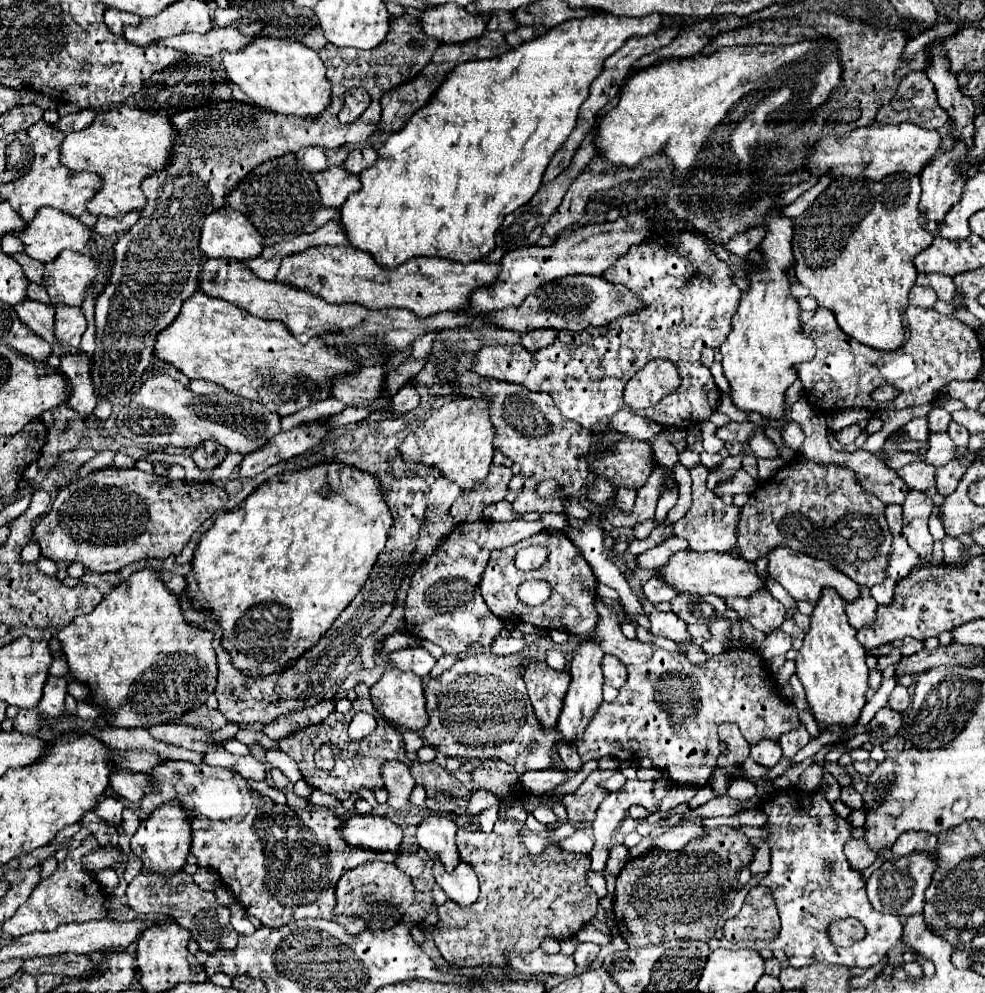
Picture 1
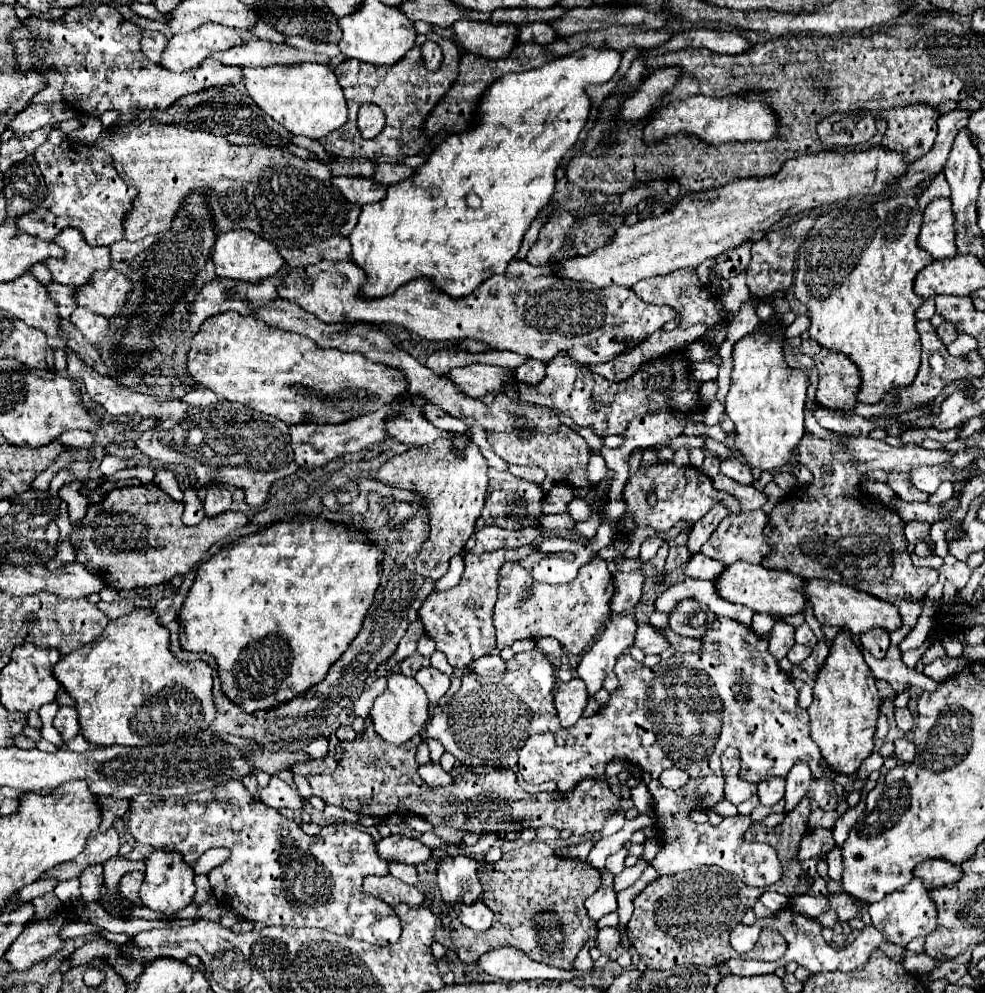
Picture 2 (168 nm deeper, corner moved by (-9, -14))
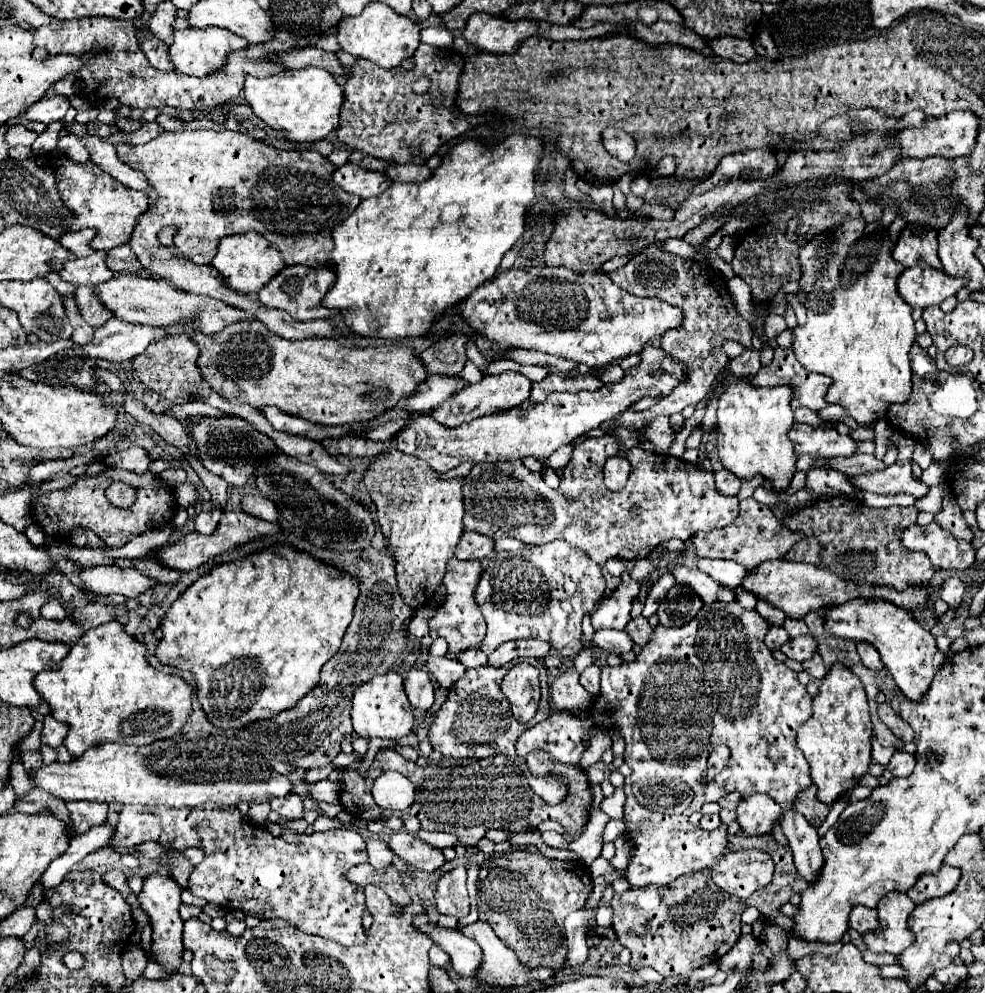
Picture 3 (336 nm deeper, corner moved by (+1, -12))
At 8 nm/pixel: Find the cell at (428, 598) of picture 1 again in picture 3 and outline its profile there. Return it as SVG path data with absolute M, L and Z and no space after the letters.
M448 560L448 570L446 570L446 602L436 610L434 618L428 620L430 630L438 632L448 642L448 654L458 656L464 650L470 648L480 648L480 642L484 640L486 634L486 624L484 616L480 612L480 606L476 604L476 584L480 582L482 576L482 562L480 560Z

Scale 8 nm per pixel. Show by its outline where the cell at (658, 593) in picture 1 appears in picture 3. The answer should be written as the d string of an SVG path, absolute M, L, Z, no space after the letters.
M678 566L674 570L674 574L676 574L678 584L690 586L706 606L710 606L714 602L720 602L720 604L734 604L736 602L736 596L728 586L720 586L710 576L700 572L698 568Z

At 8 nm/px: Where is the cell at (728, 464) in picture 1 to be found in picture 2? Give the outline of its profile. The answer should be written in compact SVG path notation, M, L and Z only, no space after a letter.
M714 506L714 510L710 510L710 514L706 514L690 532L688 538L688 552L694 556L700 552L700 546L710 538L710 534L716 530L716 526L720 524L720 520L726 516L726 510L722 510L722 506Z

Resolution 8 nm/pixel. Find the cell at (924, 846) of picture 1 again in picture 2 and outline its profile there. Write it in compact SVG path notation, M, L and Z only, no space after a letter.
M922 862L914 868L914 876L920 878L926 886L926 890L932 888L942 888L942 886L952 886L962 878L962 868L960 866L950 866L948 862Z

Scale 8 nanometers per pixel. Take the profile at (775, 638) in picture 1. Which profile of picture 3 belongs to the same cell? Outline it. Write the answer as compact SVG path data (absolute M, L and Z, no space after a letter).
M806 634L806 636L798 636L798 638L792 638L788 640L782 648L780 648L788 658L794 658L798 662L802 660L808 660L808 656L812 656L816 652L816 640Z

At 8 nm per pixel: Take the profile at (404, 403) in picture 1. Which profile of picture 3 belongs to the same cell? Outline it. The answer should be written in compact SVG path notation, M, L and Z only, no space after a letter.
M504 372L498 376L484 376L482 382L468 384L466 388L456 392L446 404L432 410L430 416L444 426L458 426L458 424L464 424L478 416L494 414L496 410L506 410L506 408L514 408L514 406L522 404L530 396L530 386L532 386L532 382L520 372Z

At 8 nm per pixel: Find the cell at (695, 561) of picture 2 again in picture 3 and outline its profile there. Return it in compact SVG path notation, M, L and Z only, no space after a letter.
M698 558L696 560L698 570L706 572L710 578L714 578L720 584L726 584L730 588L738 588L742 578L748 574L748 568L732 562L732 560L712 560L712 558Z

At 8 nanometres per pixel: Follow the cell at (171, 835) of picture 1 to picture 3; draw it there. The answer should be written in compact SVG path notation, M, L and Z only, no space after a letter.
M158 872L150 874L144 880L144 888L138 894L138 902L140 902L142 910L148 914L150 924L152 924L152 952L154 952L154 958L158 962L162 962L164 968L170 974L178 970L178 966L182 962L182 950L184 950L184 946L182 946L182 918L178 914L178 908L182 904L180 894L182 894L182 888L170 876L162 876Z

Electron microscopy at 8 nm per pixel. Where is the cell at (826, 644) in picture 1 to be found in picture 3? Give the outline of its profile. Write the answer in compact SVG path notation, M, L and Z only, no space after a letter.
M832 664L820 684L818 696L814 696L814 714L800 726L798 748L812 768L812 782L818 786L818 800L832 804L850 790L866 772L872 762L870 758L870 710L864 686L860 678L846 664Z

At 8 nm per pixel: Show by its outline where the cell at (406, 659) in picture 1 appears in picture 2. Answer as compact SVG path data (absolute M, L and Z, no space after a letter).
M432 666L418 670L414 678L416 678L418 684L426 690L430 704L438 704L438 700L440 700L440 698L448 692L448 688L450 688L450 676L442 674L440 670L436 670L436 668L432 668Z

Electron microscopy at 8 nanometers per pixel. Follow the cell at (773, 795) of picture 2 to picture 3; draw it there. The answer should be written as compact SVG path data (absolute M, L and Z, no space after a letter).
M764 794L748 796L740 800L736 808L740 828L748 836L770 832L772 824L780 818L780 812L782 808L770 796L764 796Z

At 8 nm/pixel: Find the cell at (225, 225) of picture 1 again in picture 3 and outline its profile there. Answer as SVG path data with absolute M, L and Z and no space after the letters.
M246 232L246 234L236 234L236 236L224 236L218 244L218 254L212 260L212 266L226 278L226 282L238 290L238 292L258 292L272 276L276 276L282 268L284 262L280 258L280 252L264 240L258 232Z

